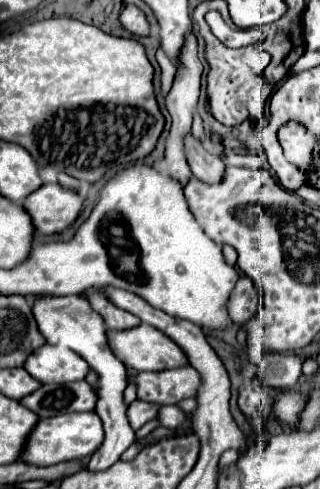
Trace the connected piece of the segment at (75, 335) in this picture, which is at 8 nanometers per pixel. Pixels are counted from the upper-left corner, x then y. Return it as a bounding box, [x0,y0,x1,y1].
[32,296,136,472]

